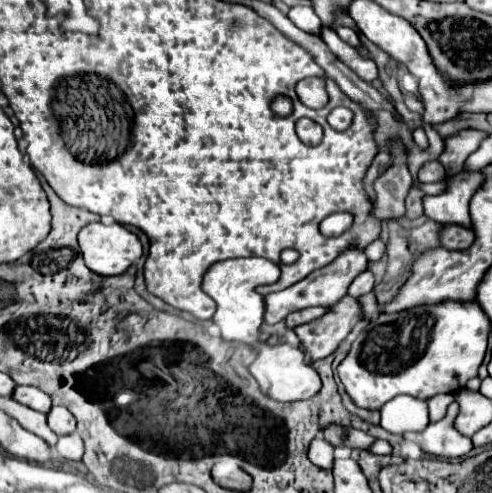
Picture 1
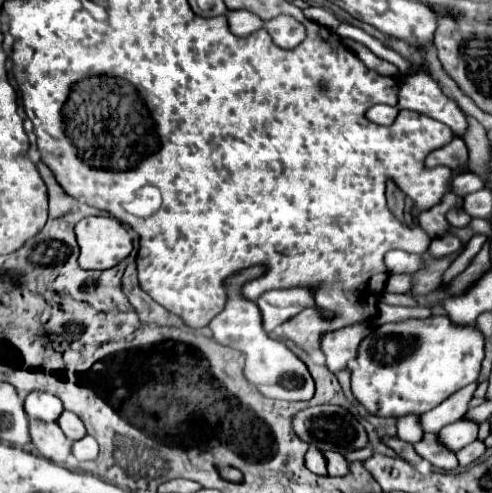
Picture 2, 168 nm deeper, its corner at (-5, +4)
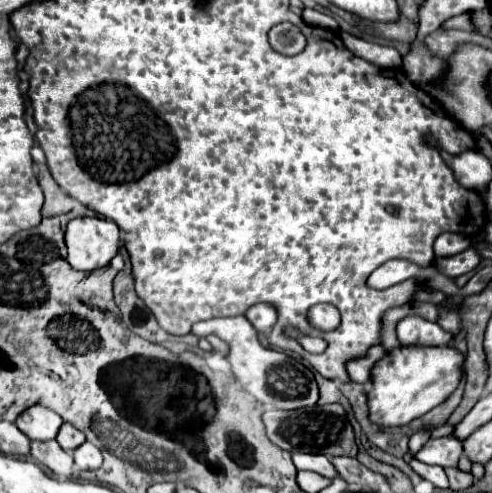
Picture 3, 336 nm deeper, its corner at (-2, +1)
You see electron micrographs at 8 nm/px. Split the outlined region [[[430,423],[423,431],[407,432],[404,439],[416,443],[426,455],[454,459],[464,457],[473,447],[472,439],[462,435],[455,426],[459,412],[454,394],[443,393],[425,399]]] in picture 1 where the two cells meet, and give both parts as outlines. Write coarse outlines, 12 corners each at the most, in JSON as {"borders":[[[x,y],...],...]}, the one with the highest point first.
{"borders":[[[443,393],[425,399],[430,422],[439,421],[454,394]],[[458,402],[423,431],[407,432],[426,455],[454,459],[473,447],[455,426]]]}

